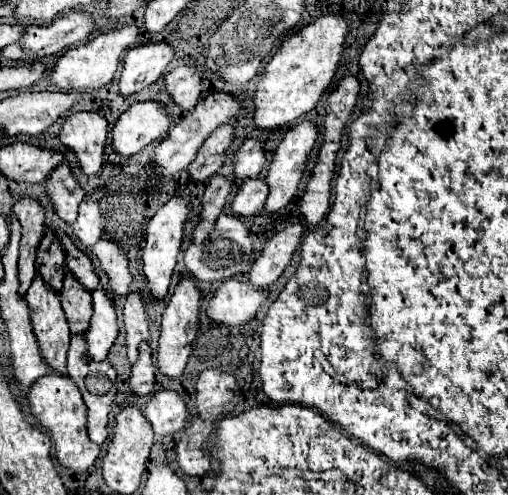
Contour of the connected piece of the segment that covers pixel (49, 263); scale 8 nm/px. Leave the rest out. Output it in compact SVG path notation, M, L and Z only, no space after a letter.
M47 232L45 238L41 240L35 266L37 266L37 272L45 278L45 282L53 290L59 292L63 288L63 278L67 274L67 262L63 254L63 244L55 236L55 232Z

